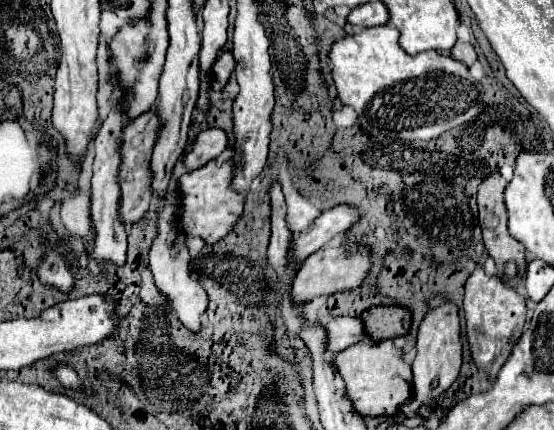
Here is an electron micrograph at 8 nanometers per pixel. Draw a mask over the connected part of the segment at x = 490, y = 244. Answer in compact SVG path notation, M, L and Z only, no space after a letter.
M494 172L490 174L480 190L478 190L478 208L480 208L480 228L482 228L482 234L484 234L484 244L486 244L486 250L488 254L492 256L492 260L498 264L499 272L503 272L504 264L506 262L513 261L518 265L518 270L520 274L508 282L508 285L514 289L518 286L518 278L523 277L526 271L526 260L525 260L525 248L516 242L510 232L508 232L508 216L506 216L506 206L504 206L504 188L506 188L506 180Z

